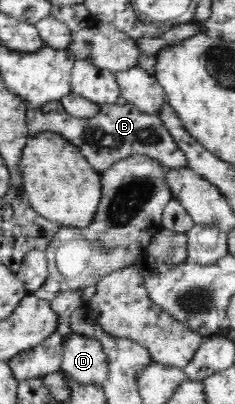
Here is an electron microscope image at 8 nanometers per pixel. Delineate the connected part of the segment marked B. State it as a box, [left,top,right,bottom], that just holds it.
[25,100,187,172]

